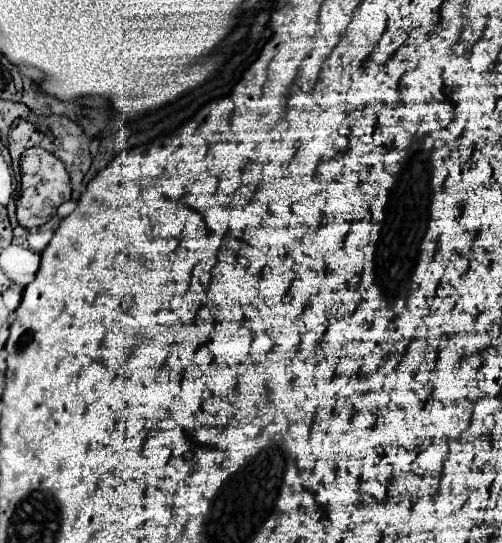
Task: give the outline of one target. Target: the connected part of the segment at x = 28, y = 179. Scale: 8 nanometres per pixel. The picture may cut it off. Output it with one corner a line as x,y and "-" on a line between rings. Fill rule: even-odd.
41,148
25,150
21,156
21,196
17,200
17,222
23,228
37,228
47,224
57,208
71,198
71,182
65,164

